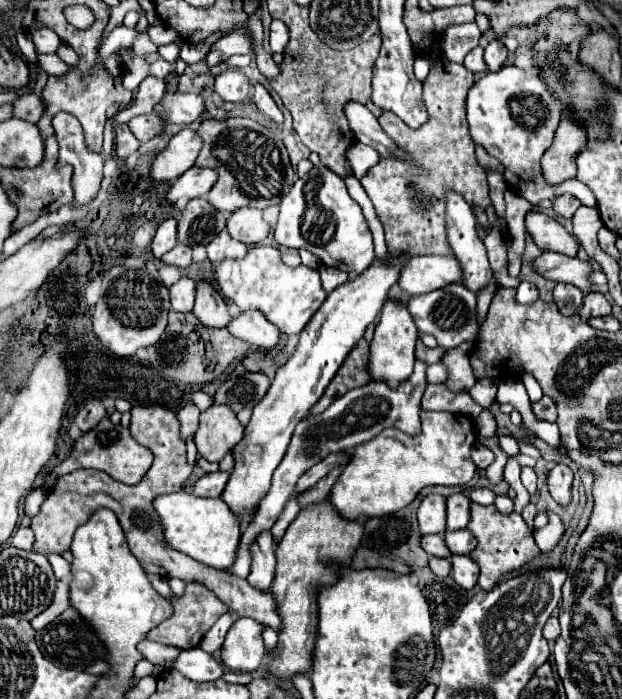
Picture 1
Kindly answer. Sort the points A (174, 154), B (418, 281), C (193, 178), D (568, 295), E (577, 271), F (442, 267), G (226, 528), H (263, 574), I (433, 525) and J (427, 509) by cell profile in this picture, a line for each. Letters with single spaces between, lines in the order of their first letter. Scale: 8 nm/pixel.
A
B F
C
D
E
G
H
I J

